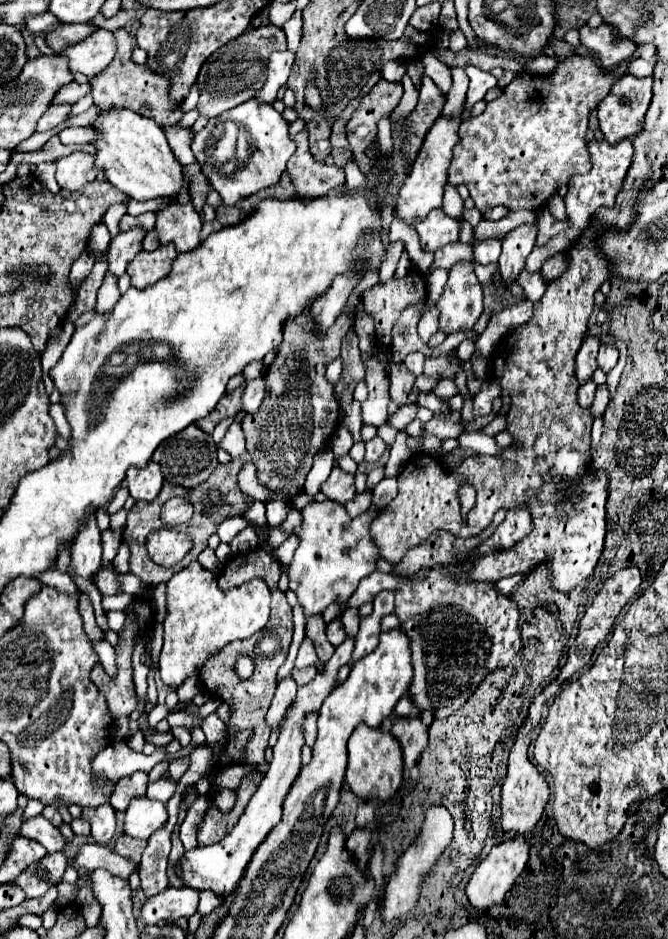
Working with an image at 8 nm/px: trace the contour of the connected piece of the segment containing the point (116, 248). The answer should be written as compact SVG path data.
M133 227L131 231L119 233L117 237L111 239L109 245L109 271L117 277L121 277L127 269L127 263L135 259L135 255L143 249L141 241L147 235L143 227Z

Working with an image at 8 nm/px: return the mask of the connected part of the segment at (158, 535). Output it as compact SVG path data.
M157 529L147 535L146 549L156 564L173 567L193 549L193 539L175 529Z

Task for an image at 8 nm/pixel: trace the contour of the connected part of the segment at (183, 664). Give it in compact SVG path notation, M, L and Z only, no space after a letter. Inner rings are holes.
M193 561L189 567L181 569L173 575L173 579L167 583L167 619L165 619L165 641L161 649L161 661L159 661L159 673L163 683L177 689L189 675L197 673L209 657L219 653L227 643L235 639L247 639L253 633L261 631L269 619L269 603L271 603L271 591L261 579L251 579L239 587L225 591L217 589L215 573L203 569L197 561Z

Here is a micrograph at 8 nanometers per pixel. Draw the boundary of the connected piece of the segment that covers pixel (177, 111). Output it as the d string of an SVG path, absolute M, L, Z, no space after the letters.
M117 29L113 33L117 39L117 55L115 55L113 63L103 73L99 73L95 79L91 79L91 85L93 85L91 95L95 99L95 105L103 111L107 111L107 107L131 109L139 115L155 119L163 127L179 123L183 117L183 107L169 93L169 77L159 75L145 65L133 63L131 61L131 51L133 51L133 43L135 43L133 37L129 37L123 29Z

